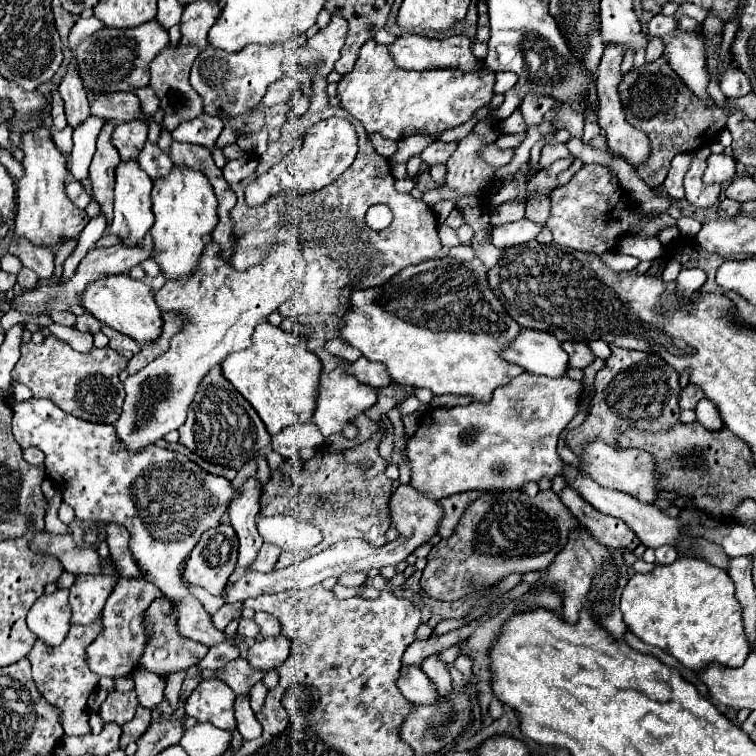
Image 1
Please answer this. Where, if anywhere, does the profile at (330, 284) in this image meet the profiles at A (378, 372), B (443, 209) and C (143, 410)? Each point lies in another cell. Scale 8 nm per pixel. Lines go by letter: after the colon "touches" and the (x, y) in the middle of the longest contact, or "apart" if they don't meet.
A: apart
B: touches (435, 215)
C: touches (265, 258)

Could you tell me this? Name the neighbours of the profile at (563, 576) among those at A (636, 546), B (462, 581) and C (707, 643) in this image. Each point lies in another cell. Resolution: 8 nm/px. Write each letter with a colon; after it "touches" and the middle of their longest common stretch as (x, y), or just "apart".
A: touches (602, 543)
B: touches (564, 547)
C: touches (619, 606)

